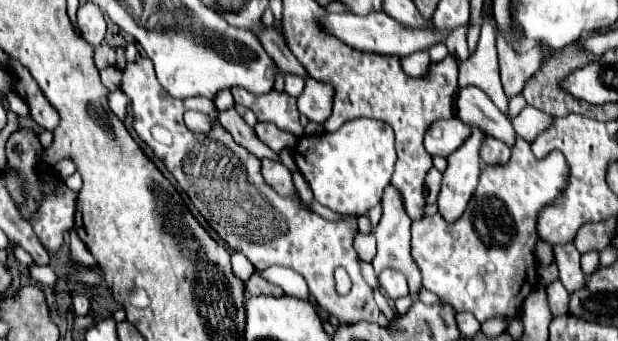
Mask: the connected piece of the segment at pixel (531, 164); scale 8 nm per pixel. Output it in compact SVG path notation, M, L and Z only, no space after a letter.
M517 136L511 146L509 164L491 164L481 170L479 184L475 194L471 196L463 216L455 224L447 224L439 214L423 216L421 220L413 220L411 224L411 258L417 264L423 288L437 294L441 300L451 304L457 312L471 312L479 322L485 322L495 316L517 318L521 312L523 300L537 284L537 264L533 256L533 248L539 240L535 220L537 212L553 202L557 194L567 184L567 162L563 154L553 152L551 156L537 160L531 152L529 142Z

